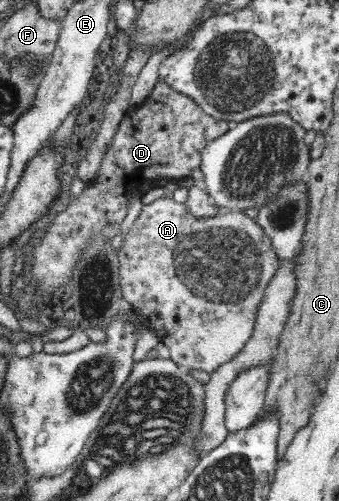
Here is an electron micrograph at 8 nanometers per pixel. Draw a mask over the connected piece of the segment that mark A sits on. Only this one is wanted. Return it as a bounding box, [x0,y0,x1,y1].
[117,198,279,373]

